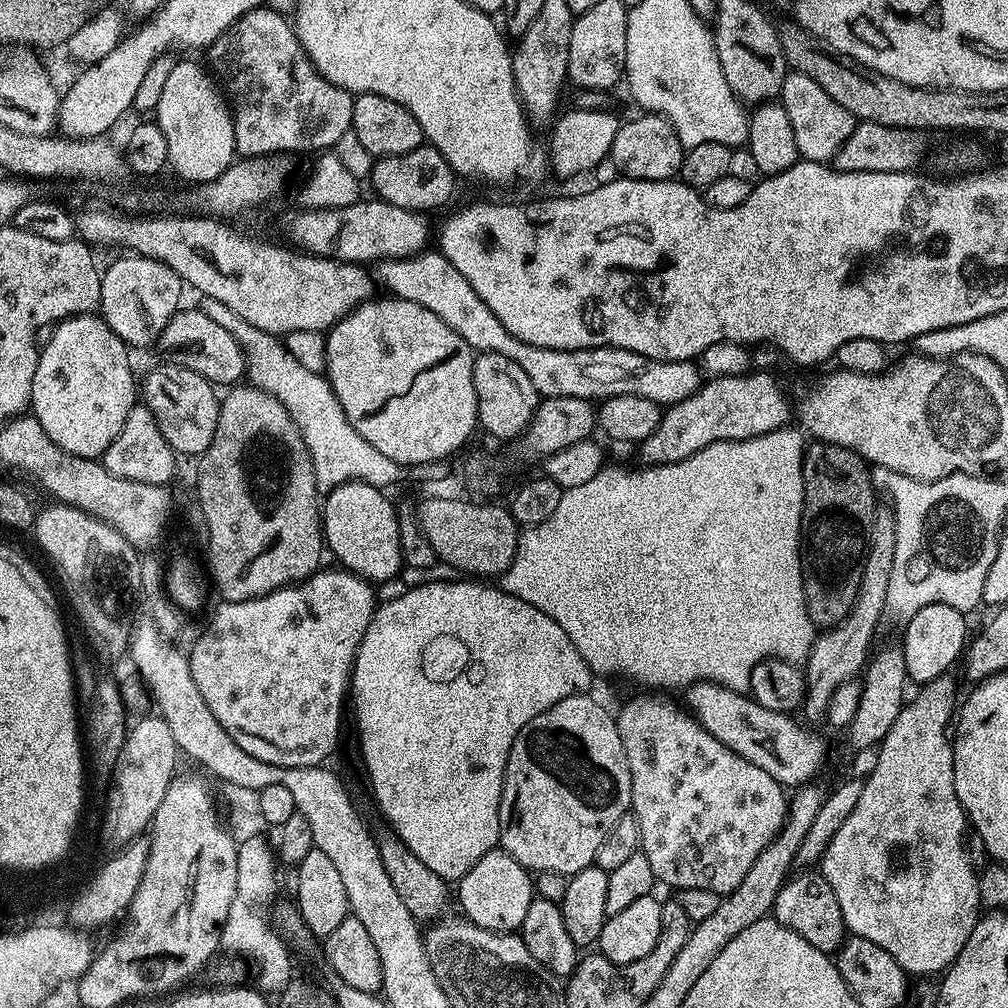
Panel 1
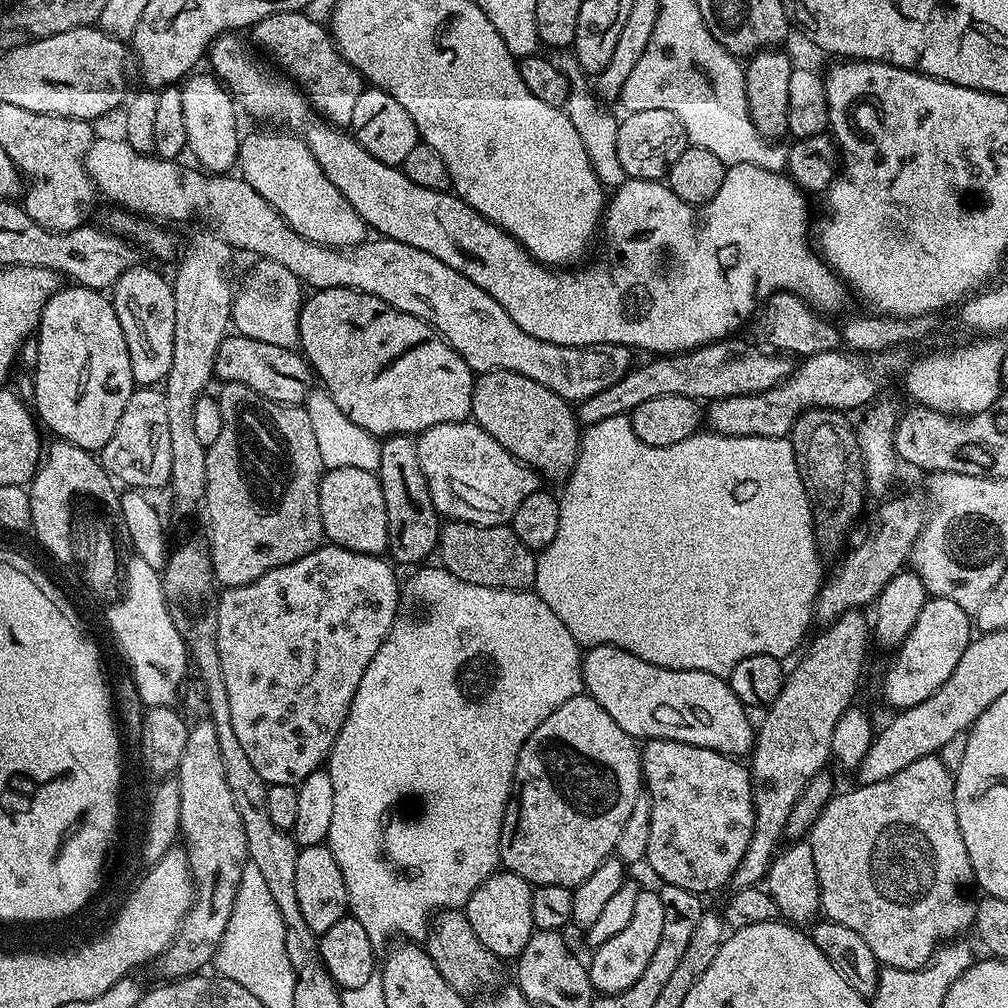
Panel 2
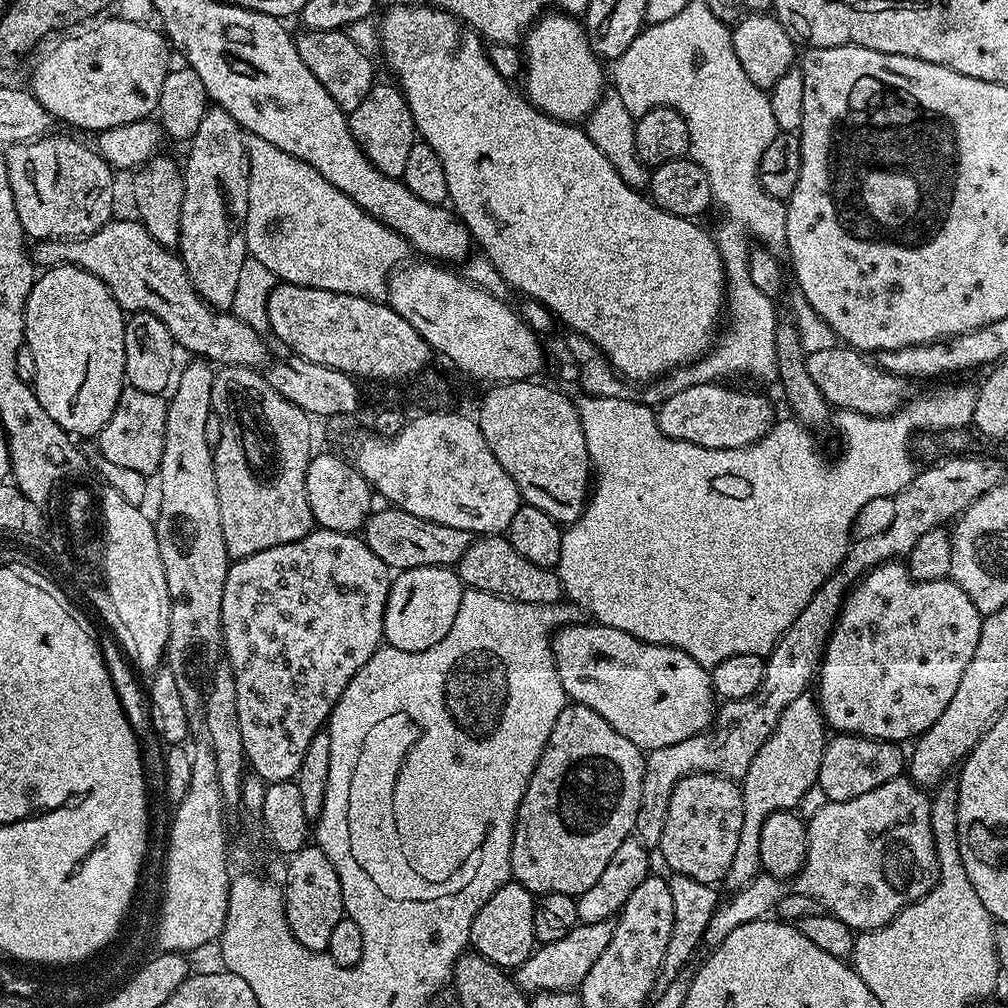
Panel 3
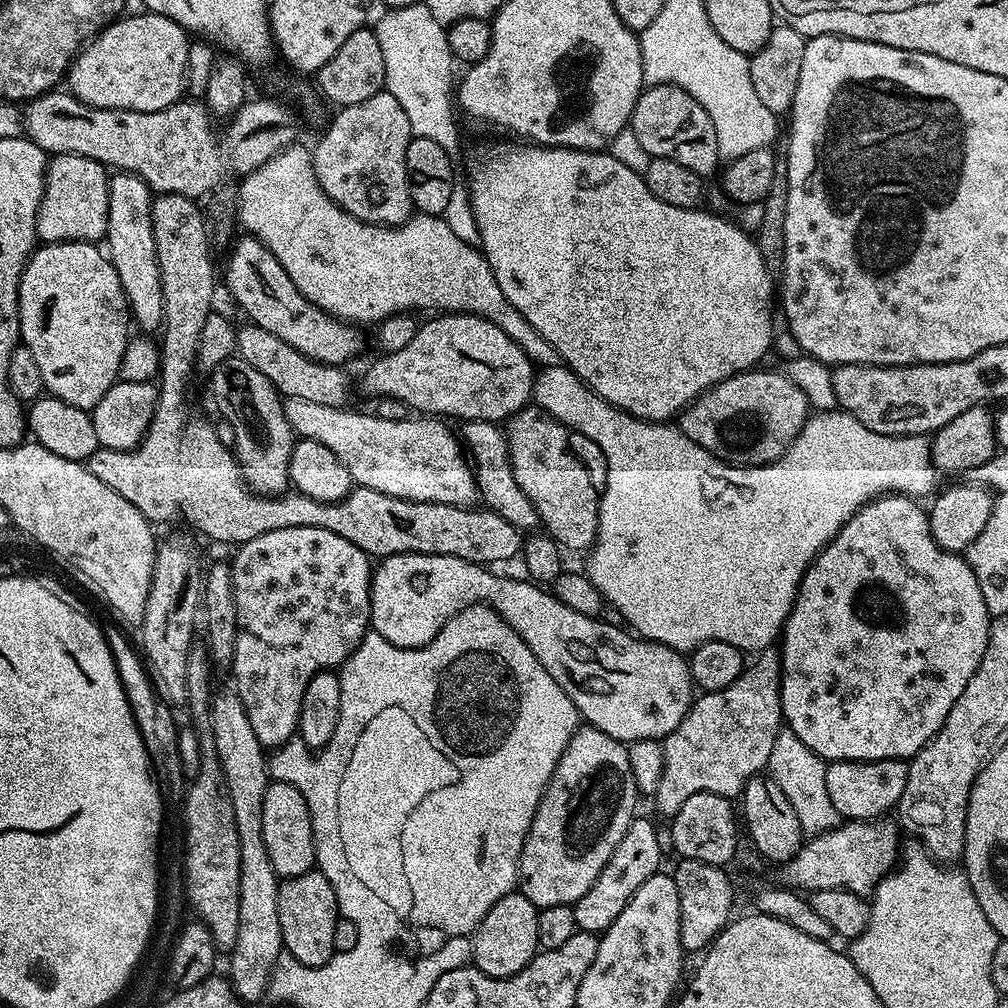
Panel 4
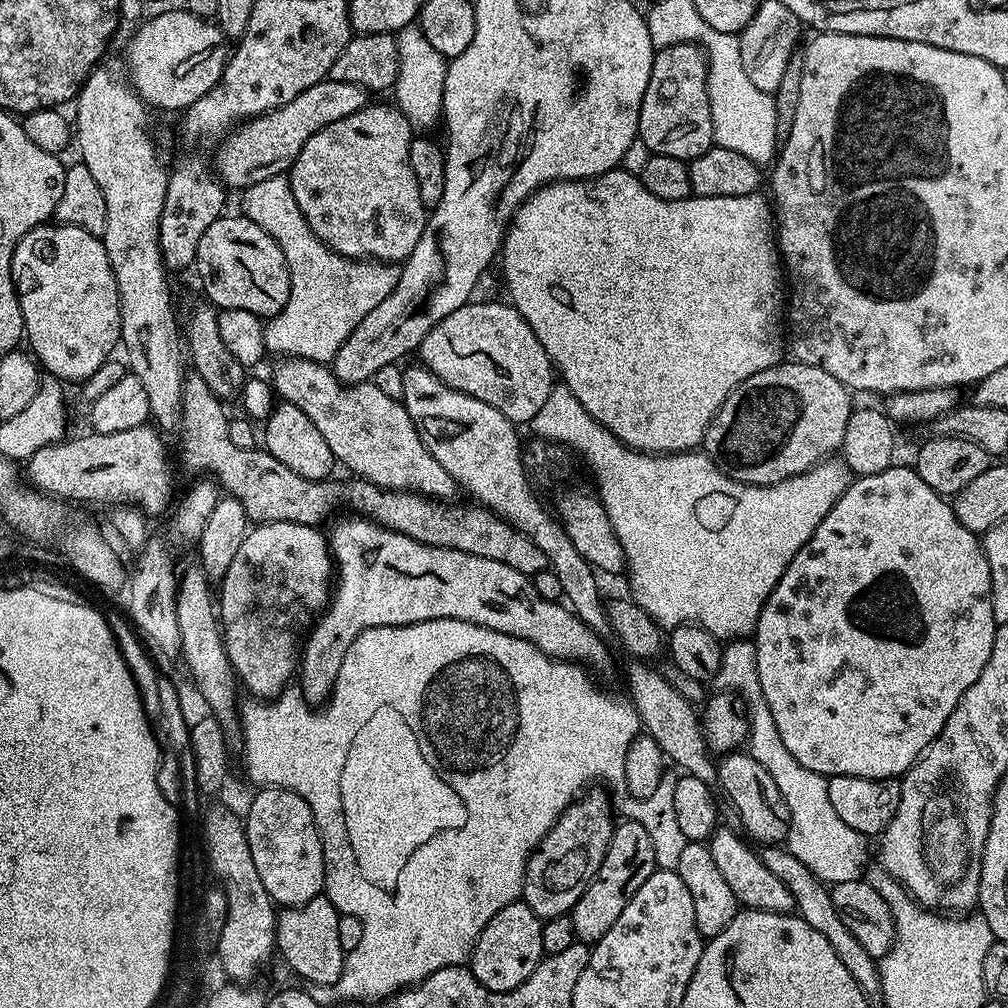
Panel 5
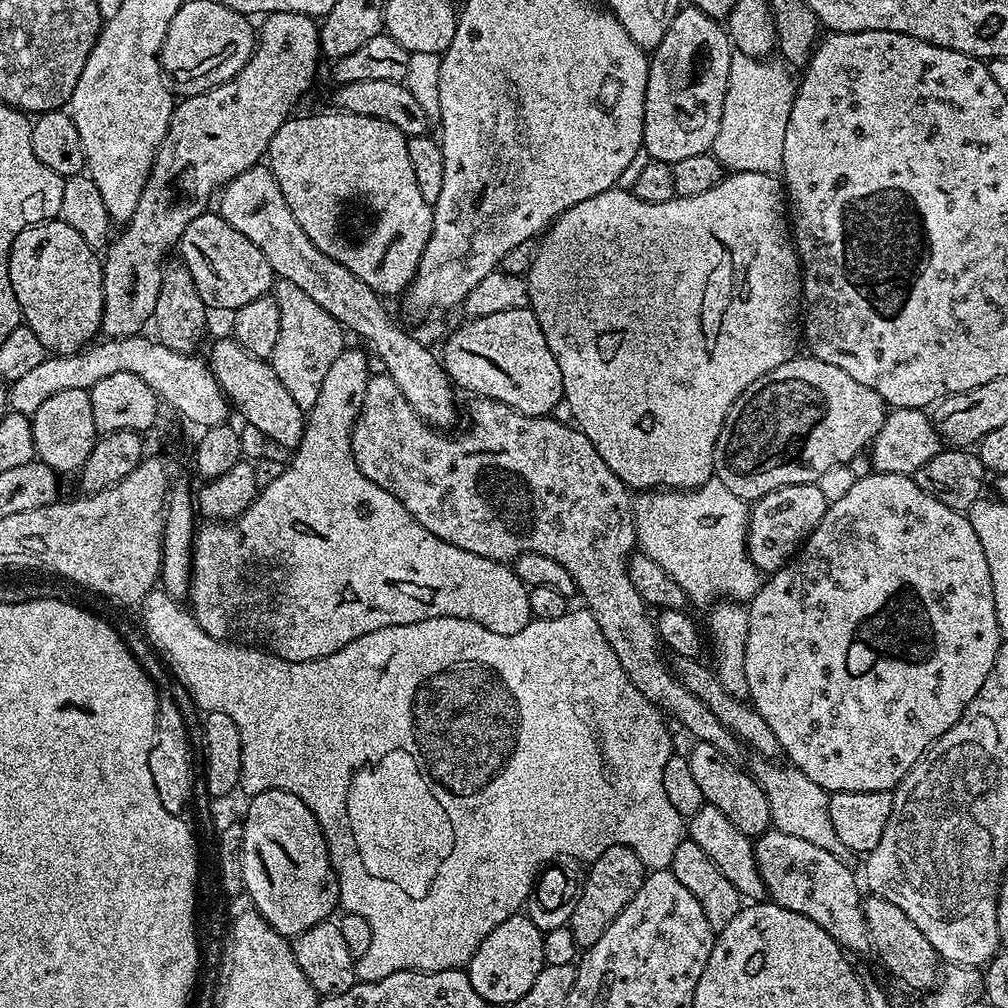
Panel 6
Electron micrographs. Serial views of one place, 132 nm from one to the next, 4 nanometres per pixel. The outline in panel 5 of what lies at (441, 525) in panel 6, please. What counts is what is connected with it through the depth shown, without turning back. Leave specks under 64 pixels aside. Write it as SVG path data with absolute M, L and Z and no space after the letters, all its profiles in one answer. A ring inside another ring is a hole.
M297 356L281 359L279 363L270 375L275 395L285 404L298 406L298 410L302 410L302 414L306 414L306 418L318 426L318 431L322 433L322 438L326 438L326 446L330 446L336 461L345 464L352 471L353 477L368 480L379 488L390 488L394 492L416 492L441 502L455 497L452 495L458 492L458 487L454 478L431 456L401 401L385 395L373 382L342 383L328 364L315 364L313 360L303 360Z

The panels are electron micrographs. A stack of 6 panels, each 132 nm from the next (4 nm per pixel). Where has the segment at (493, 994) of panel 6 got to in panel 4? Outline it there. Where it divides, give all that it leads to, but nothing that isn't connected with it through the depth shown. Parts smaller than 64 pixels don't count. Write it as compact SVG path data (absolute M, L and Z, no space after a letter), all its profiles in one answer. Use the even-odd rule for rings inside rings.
M518 890L506 894L490 906L486 918L476 925L471 937L471 963L478 969L494 978L506 978L518 974L535 958L540 943L538 942L538 909L530 898L526 898Z

